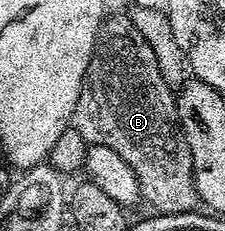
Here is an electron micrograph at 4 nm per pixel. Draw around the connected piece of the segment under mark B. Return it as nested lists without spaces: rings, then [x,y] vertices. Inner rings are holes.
[[[109,22],[101,42],[95,43],[71,128],[79,131],[89,145],[111,147],[115,155],[129,164],[135,179],[139,179],[144,204],[149,204],[153,211],[189,215],[198,208],[191,147],[187,147],[181,130],[177,93],[163,79],[151,45],[143,35],[134,32],[129,22]]]

